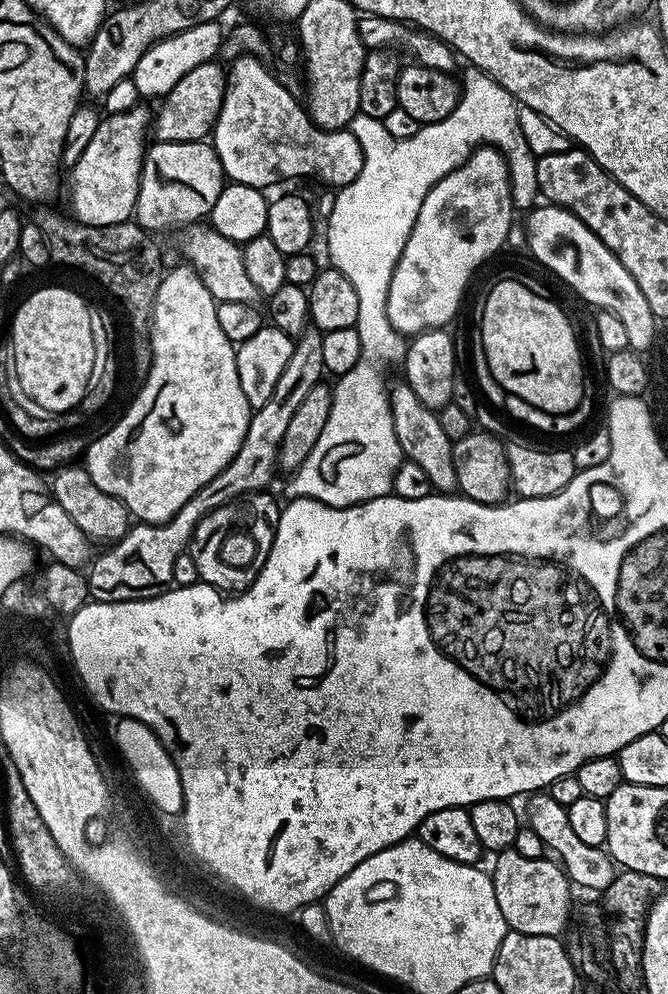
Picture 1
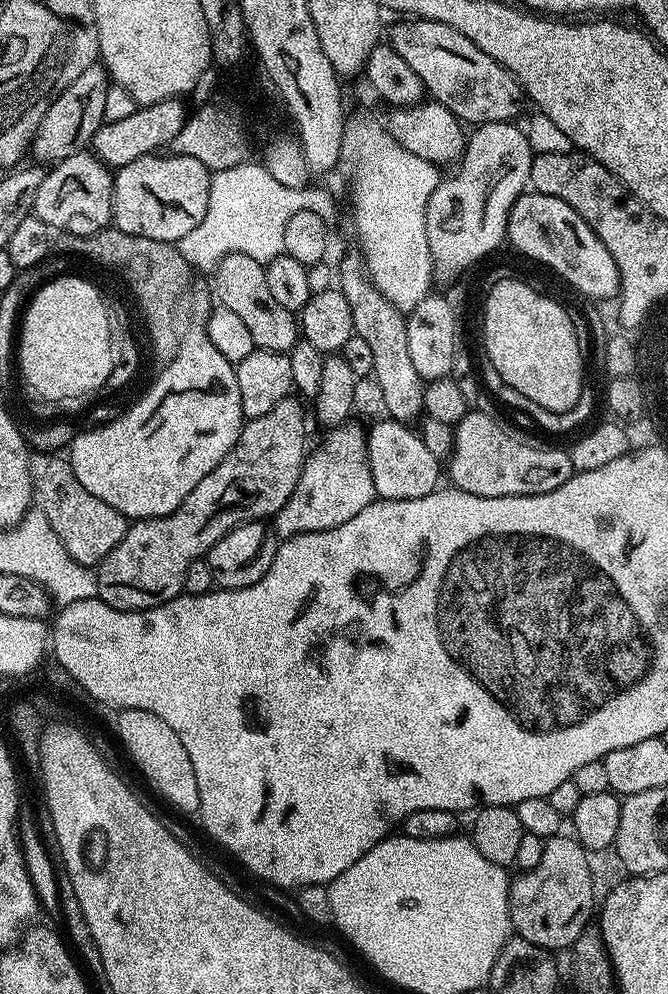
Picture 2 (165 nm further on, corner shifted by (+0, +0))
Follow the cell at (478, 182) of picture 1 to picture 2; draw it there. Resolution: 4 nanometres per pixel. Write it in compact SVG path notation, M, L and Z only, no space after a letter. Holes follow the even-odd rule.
M503 120L478 124L471 129L463 156L458 161L456 176L441 179L440 185L430 194L426 206L426 242L430 246L432 263L437 273L445 272L452 276L463 268L479 262L488 256L501 243L505 243L508 234L508 215L519 196L523 196L529 187L528 179L532 169L534 155L527 131L519 128L519 123Z

